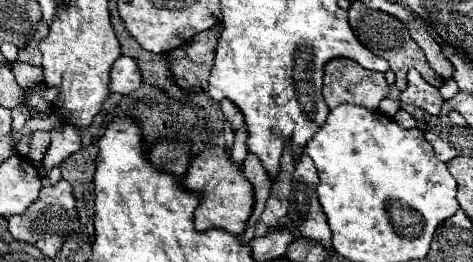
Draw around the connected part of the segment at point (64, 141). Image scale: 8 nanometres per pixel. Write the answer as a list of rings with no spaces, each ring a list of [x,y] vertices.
[[[59,125],[59,127],[51,129],[51,145],[39,167],[39,173],[45,175],[49,169],[61,165],[63,159],[67,159],[69,155],[73,155],[79,149],[81,149],[81,145],[79,145],[77,129],[73,129],[69,125]]]

